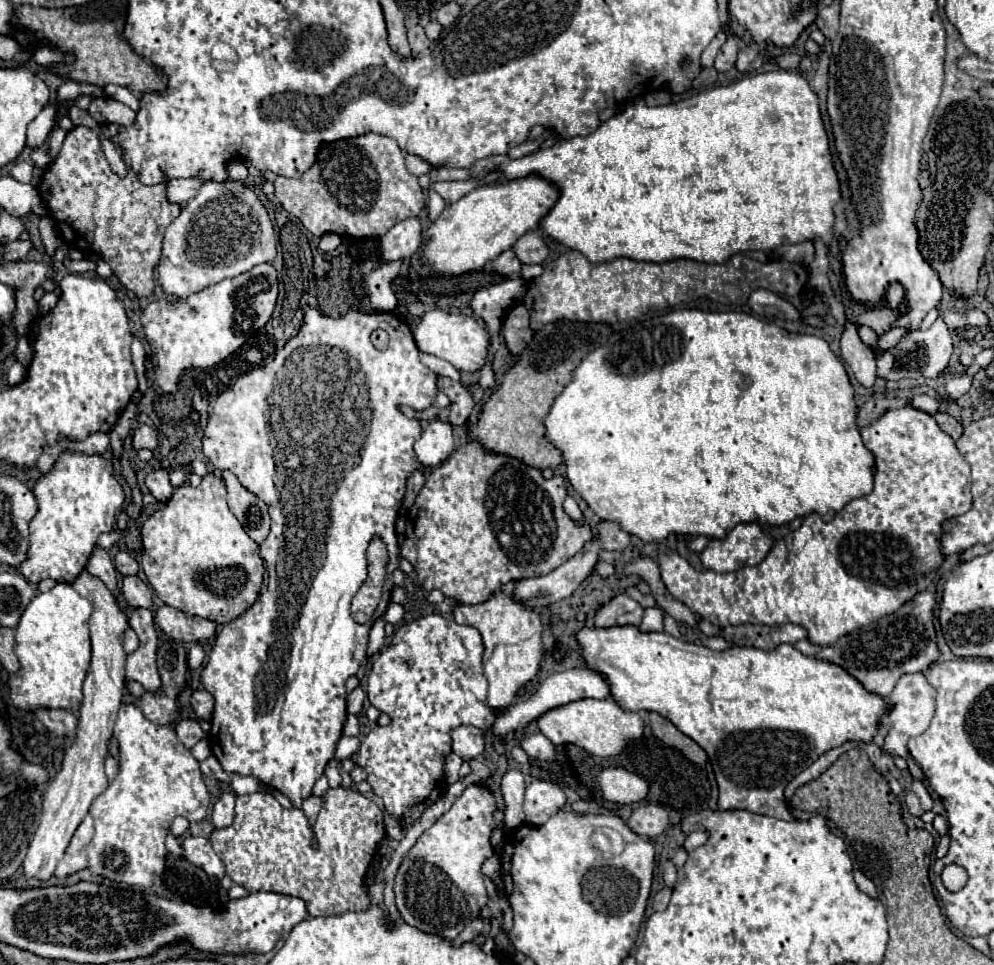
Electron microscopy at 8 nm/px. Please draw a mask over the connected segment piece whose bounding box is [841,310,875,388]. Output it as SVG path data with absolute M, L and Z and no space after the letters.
M847 310L847 326L841 338L841 356L853 370L855 378L863 386L873 386L875 382L875 354L857 336L857 326L851 320L851 310Z

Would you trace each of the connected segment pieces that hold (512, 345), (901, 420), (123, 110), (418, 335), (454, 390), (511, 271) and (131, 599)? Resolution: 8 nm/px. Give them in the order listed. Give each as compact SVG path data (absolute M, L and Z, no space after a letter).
M517 304L503 320L503 340L513 354L519 354L531 338L533 330L529 328L529 310L523 304Z
M911 406L901 410L887 410L875 422L861 428L865 448L875 456L875 486L873 492L851 500L833 520L823 522L819 514L809 514L803 524L779 540L759 566L745 566L735 572L719 574L713 570L695 570L677 552L659 554L661 580L675 600L683 602L693 614L711 624L739 626L739 624L797 624L807 630L807 640L817 646L833 646L841 636L863 628L887 614L899 610L911 600L911 572L913 596L925 590L925 560L927 586L933 572L941 566L943 556L939 548L941 524L953 516L961 516L971 508L971 468L957 452L955 442L947 436L933 416Z
M95 98L89 106L89 114L99 122L99 124L123 124L129 126L135 122L135 112L127 108L125 104L111 100L111 98Z
M431 310L423 316L419 316L419 322L409 322L411 334L415 338L415 344L421 352L433 354L437 358L443 358L451 362L457 370L463 372L477 372L485 360L487 360L487 346L489 346L489 334L487 330L471 316L465 314L449 314L443 310Z
M437 378L437 388L449 396L451 400L451 414L449 414L449 422L455 424L455 426L463 426L475 406L473 402L473 396L471 396L471 390L461 384L461 382L455 382L451 378Z
M505 250L503 254L499 254L495 260L493 260L493 268L503 274L503 276L509 276L509 278L519 278L521 276L521 262L519 258L515 256L513 250Z
M127 576L123 580L121 592L123 592L125 600L129 602L129 606L147 608L147 610L153 608L153 592L141 576Z

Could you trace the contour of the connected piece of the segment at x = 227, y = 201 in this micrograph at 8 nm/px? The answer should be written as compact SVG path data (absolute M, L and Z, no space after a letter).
M205 182L181 214L167 226L163 254L157 264L161 290L173 298L189 298L211 284L235 278L257 264L273 262L277 254L277 236L259 196L241 182Z

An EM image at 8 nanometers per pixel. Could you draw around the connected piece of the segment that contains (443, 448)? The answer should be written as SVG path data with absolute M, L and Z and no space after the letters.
M431 420L415 442L417 462L425 468L441 464L453 452L453 428L449 422Z

